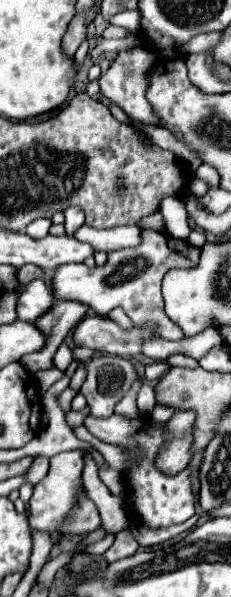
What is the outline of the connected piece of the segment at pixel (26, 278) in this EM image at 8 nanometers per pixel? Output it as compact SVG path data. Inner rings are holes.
M32 264L22 266L22 268L16 270L16 278L18 278L18 282L20 282L22 286L26 286L26 284L30 284L32 280L40 278L40 280L44 280L46 286L52 290L52 276L46 276L46 272L44 272L40 266L32 266Z

